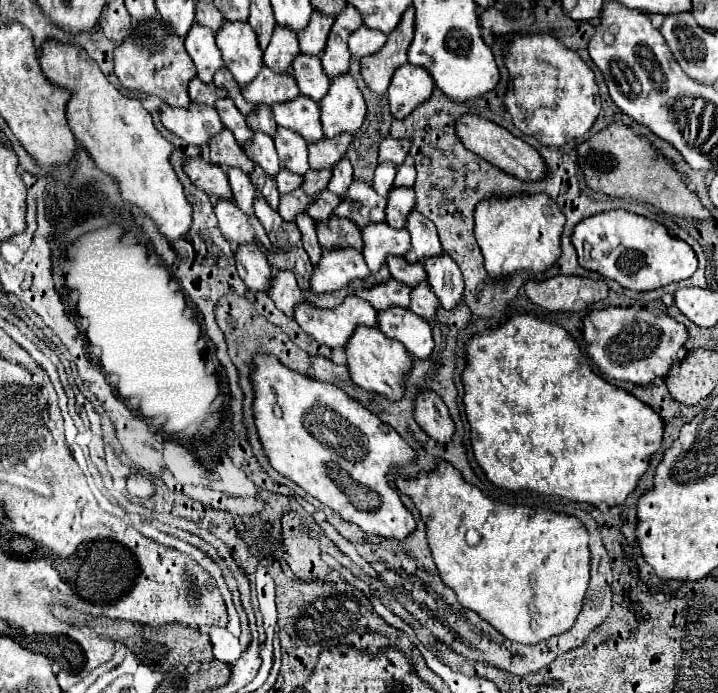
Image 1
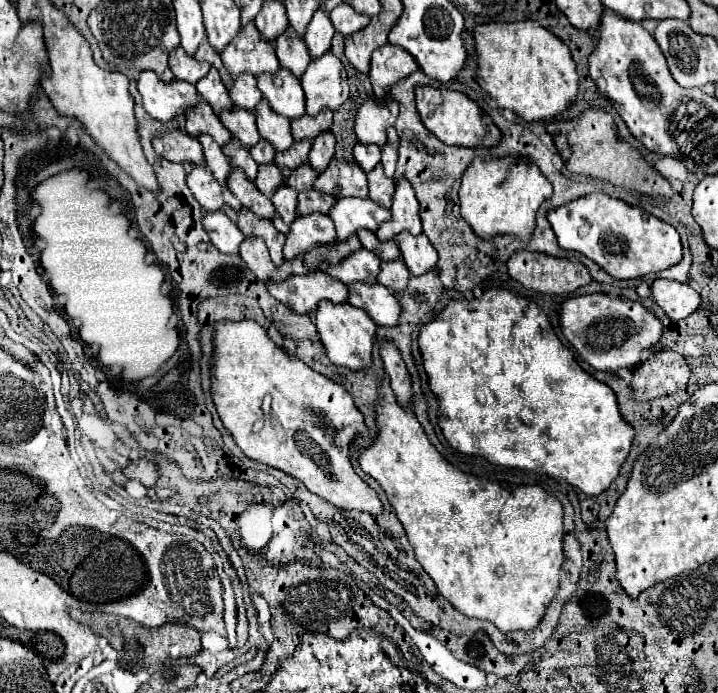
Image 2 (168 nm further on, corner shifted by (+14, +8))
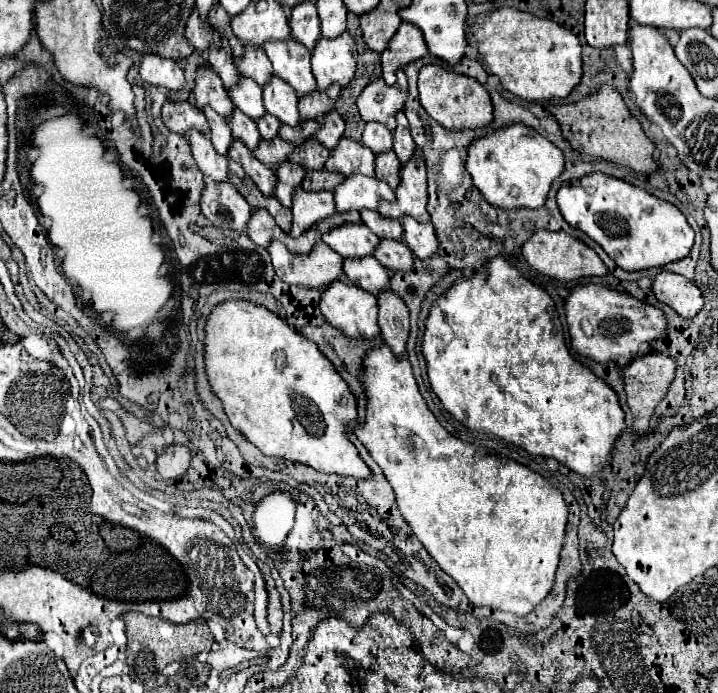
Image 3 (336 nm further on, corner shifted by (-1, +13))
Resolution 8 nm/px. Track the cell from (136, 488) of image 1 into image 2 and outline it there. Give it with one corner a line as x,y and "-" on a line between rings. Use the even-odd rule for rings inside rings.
139,459
139,461
133,461
131,465
127,465
123,469
123,475
127,479
141,481
145,487
153,487
157,481
157,467
147,459

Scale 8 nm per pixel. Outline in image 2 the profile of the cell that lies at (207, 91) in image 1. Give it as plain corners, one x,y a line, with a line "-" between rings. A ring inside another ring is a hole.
177,47
175,51
171,51
169,67
171,67
171,71
175,73
177,79
189,81
191,85
195,85
197,79
201,79
203,75
207,75
209,69
211,69
211,65
201,63
201,61
197,61
197,59
189,57
181,47

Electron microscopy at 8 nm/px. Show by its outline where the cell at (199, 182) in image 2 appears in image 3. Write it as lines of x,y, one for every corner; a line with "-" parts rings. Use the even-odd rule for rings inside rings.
190,130
188,144
192,148
192,156
202,170
202,174
210,176
212,180
228,180
228,158
222,154
216,154
210,138
206,134
200,134
198,130

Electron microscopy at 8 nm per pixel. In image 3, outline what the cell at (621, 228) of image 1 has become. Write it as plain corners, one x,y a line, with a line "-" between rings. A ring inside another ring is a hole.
602,172
564,182
558,190
558,208
572,228
590,236
620,268
630,272
682,260
694,244
694,230
674,204

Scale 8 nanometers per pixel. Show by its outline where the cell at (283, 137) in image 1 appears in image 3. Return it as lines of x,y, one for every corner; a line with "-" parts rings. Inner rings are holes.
274,74
272,80
268,80
268,86
264,86
264,108
284,124
298,126
300,122
296,92

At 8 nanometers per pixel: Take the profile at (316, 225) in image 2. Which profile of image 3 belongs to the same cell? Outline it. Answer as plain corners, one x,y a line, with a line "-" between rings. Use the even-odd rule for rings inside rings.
298,186
292,194
292,230
290,234
296,238
308,228
312,228
318,220
324,220
336,212
332,192
320,190
310,192

